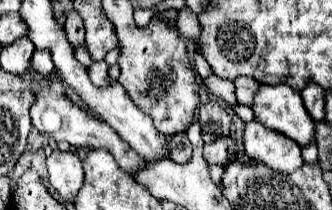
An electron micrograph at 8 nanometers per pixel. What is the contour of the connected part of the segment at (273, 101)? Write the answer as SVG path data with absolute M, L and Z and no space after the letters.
M261 84L251 108L255 112L255 120L259 120L265 128L283 132L301 146L313 142L315 122L307 116L301 94L287 88L287 84Z

